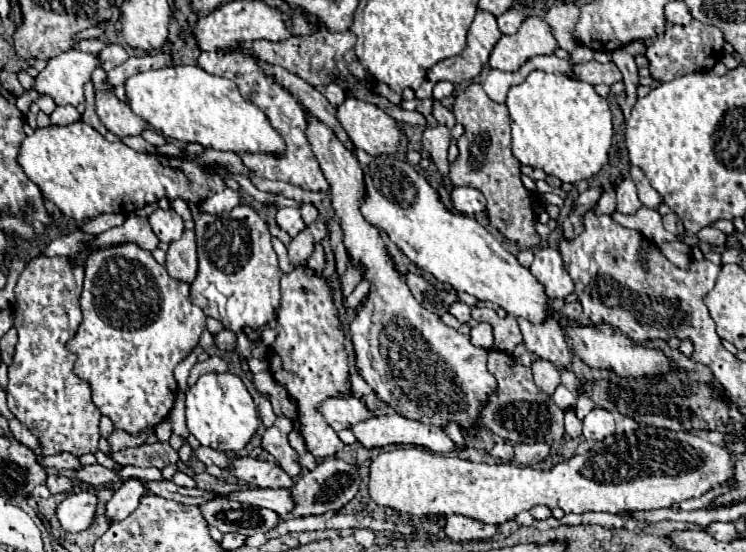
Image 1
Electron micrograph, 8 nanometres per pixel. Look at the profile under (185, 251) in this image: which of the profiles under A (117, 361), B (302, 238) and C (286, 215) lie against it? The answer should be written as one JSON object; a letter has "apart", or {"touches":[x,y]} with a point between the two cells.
{"A":{"touches":[173,277]},"B":"apart","C":"apart"}

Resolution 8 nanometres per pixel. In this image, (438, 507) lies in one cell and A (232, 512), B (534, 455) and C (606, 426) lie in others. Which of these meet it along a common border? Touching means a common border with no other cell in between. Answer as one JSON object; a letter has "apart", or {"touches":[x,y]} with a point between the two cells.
{"A":"apart","B":{"touches":[522,465]},"C":{"touches":[604,438]}}

